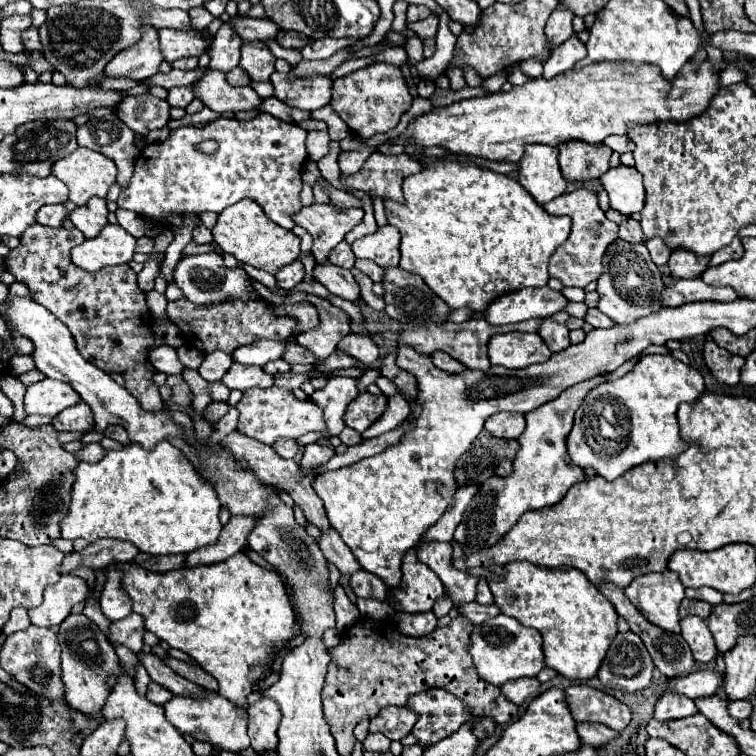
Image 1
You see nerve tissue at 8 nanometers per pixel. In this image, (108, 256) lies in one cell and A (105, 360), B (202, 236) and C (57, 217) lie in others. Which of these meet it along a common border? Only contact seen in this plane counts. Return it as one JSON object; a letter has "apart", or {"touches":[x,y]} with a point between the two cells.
{"A":{"touches":[88,270]},"B":"apart","C":"apart"}

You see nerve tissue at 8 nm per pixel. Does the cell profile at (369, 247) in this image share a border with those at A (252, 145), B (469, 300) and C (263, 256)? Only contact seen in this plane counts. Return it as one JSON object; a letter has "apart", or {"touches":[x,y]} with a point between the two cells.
{"A":"apart","B":{"touches":[399,241]},"C":"apart"}

